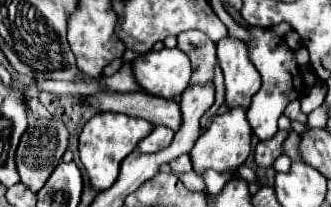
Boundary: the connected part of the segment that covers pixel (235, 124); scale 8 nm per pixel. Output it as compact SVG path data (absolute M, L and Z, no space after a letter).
M234 107L234 109L228 109L222 115L216 115L212 119L210 127L198 137L196 145L190 151L194 171L196 173L202 173L204 169L214 169L214 171L220 171L220 173L222 171L234 171L250 155L250 149L252 149L250 141L252 141L252 127L248 123L244 107Z

